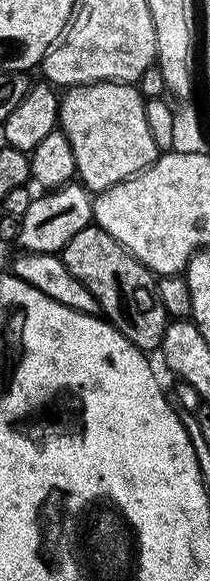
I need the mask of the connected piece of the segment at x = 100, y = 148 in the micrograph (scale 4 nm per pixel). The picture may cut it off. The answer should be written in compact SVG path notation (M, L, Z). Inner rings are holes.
M95 82L91 86L78 86L70 89L66 98L59 102L59 128L69 136L75 152L75 164L80 181L90 191L98 192L111 189L117 182L148 169L159 155L159 138L152 134L149 127L146 99L136 85L128 82Z

